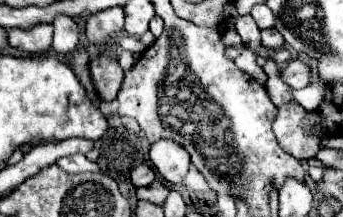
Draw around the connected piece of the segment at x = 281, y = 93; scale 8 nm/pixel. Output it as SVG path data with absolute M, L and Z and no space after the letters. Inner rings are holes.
M266 57L264 71L266 71L266 75L268 75L266 91L268 91L270 99L272 99L276 105L282 105L282 103L290 103L290 101L294 101L292 95L290 95L290 87L282 83L282 79L280 79L280 75L278 75L278 67L276 67L276 63L274 63L270 57Z

